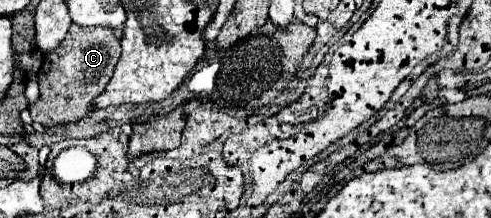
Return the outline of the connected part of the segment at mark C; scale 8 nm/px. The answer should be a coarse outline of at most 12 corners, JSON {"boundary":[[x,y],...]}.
{"boundary":[[72,22],[44,56],[32,120],[84,118],[120,58],[112,28]]}

